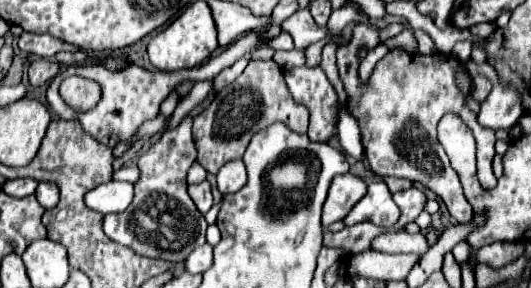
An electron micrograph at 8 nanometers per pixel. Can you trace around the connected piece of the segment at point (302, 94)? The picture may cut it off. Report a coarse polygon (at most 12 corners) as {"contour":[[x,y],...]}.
{"contour":[[320,66],[286,68],[292,98],[310,110],[308,136],[336,136],[338,94]]}

